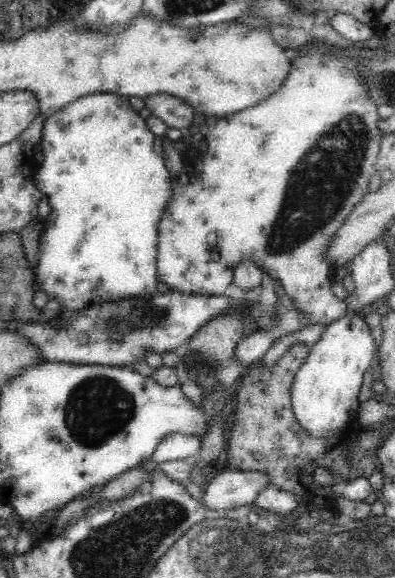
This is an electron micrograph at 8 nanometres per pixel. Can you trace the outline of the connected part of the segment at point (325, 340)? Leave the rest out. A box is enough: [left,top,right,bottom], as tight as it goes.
[290,313,376,439]

